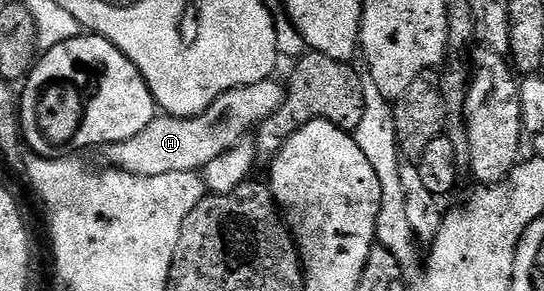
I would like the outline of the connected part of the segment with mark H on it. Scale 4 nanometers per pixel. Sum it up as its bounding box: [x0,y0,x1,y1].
[104,79,285,177]

